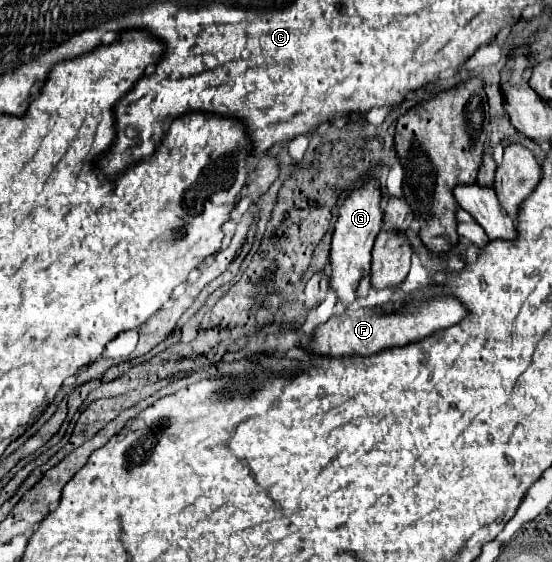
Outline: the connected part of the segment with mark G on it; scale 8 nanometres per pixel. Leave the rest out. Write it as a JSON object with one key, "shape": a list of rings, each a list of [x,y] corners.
{"shape":[[[376,181],[366,183],[360,189],[354,189],[346,203],[340,207],[340,217],[336,223],[336,229],[332,233],[332,245],[330,245],[330,287],[336,291],[338,301],[346,305],[346,301],[356,301],[356,289],[354,283],[358,283],[362,277],[370,275],[370,251],[374,245],[376,235],[382,229],[382,195],[380,185]]]}

